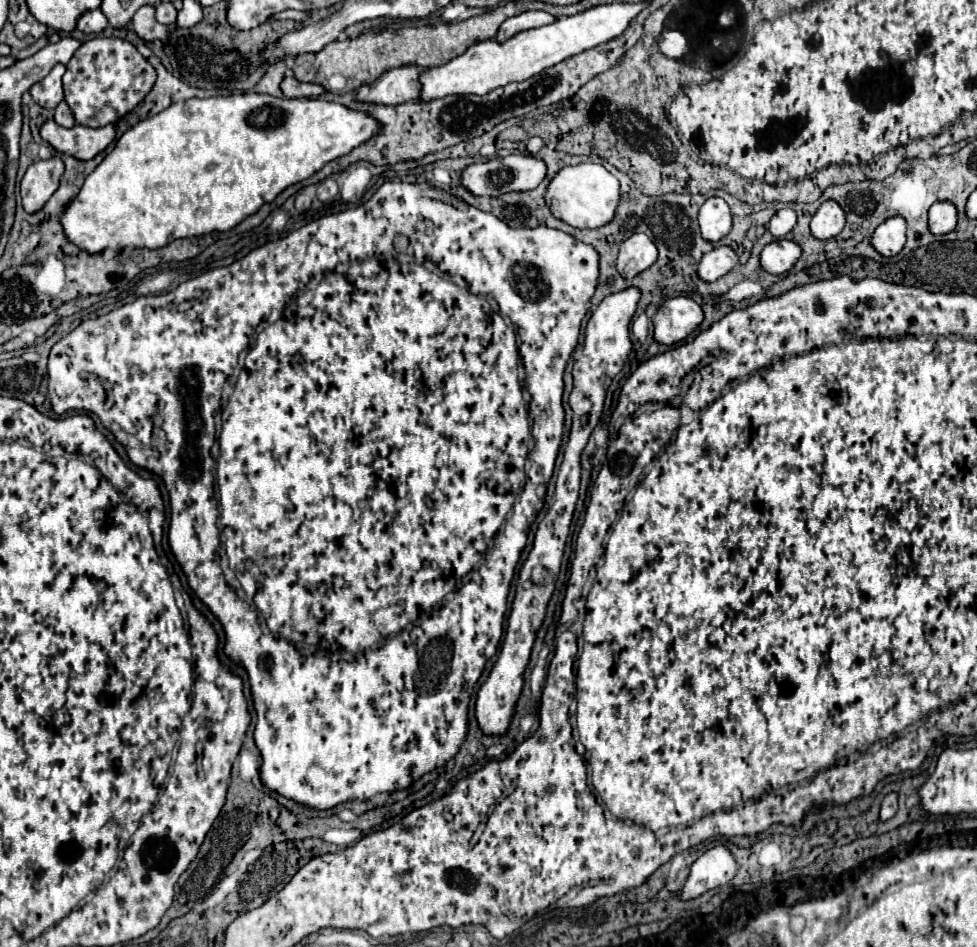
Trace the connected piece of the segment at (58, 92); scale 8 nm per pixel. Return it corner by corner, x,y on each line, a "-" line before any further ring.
56,64
46,78
42,78
40,82
36,82
30,88
32,100
38,106
42,106
46,110
54,110
64,100
64,90
62,90
62,74
64,74
64,70
66,68
62,64

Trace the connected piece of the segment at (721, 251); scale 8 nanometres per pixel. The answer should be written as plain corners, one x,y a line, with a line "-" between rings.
718,246
712,252
704,254
698,264
698,276
706,282
716,282
724,274
728,274
738,264
738,256
728,246

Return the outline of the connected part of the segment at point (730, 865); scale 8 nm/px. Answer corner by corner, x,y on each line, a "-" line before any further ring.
714,846
696,858
690,868
684,886
676,892
678,900
694,900
700,894
728,884
738,872
734,854
726,846

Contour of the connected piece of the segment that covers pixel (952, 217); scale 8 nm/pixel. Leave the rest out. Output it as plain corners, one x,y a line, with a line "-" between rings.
936,202
932,204
928,216
930,216
930,232
932,234
948,234
956,228
956,206
952,202

